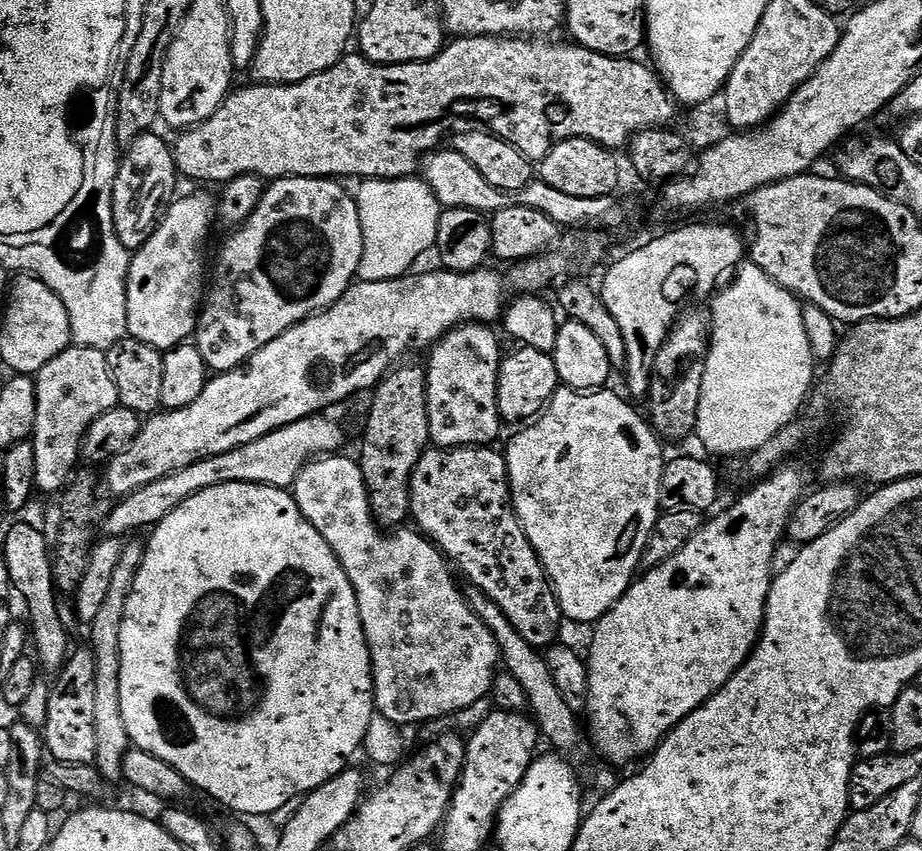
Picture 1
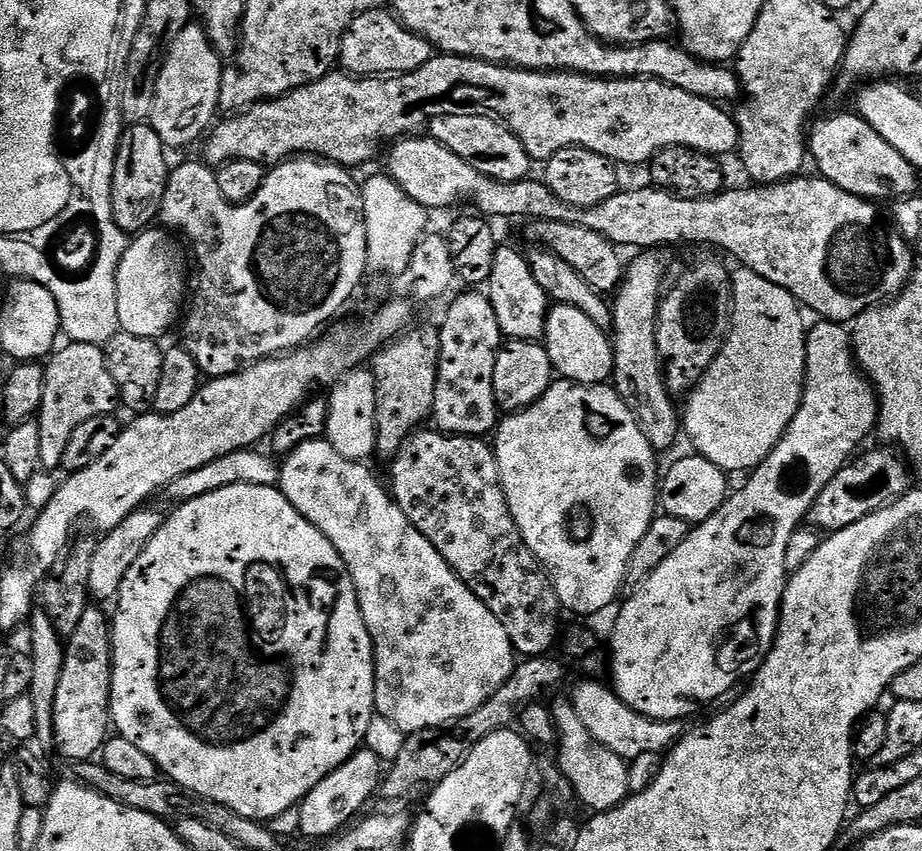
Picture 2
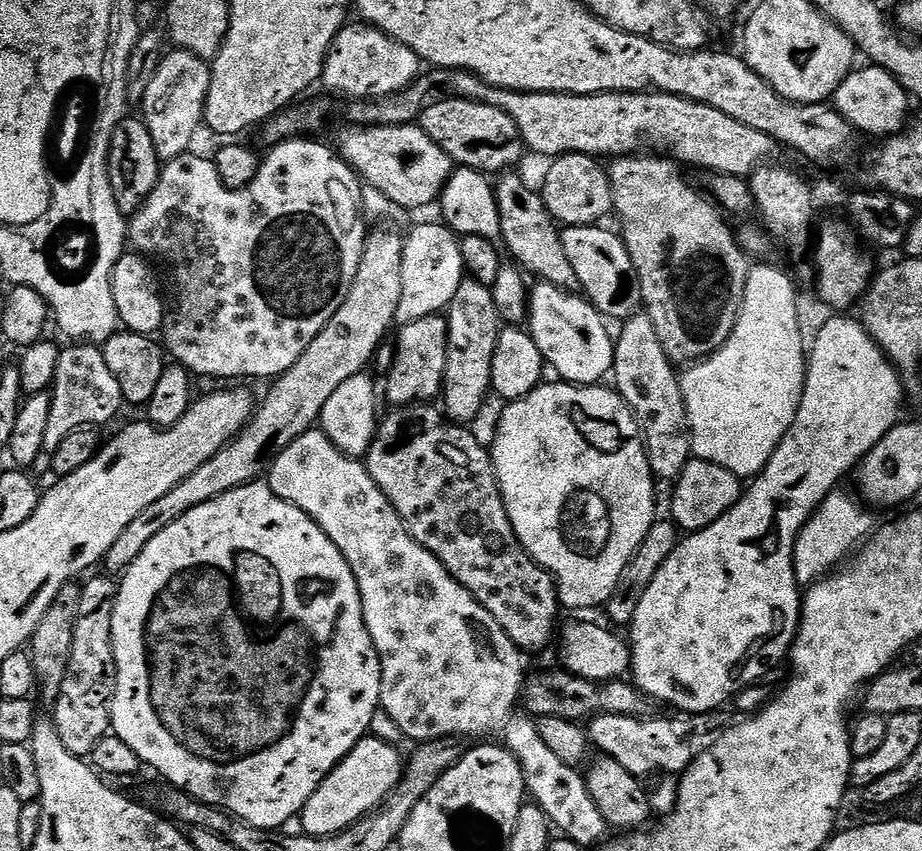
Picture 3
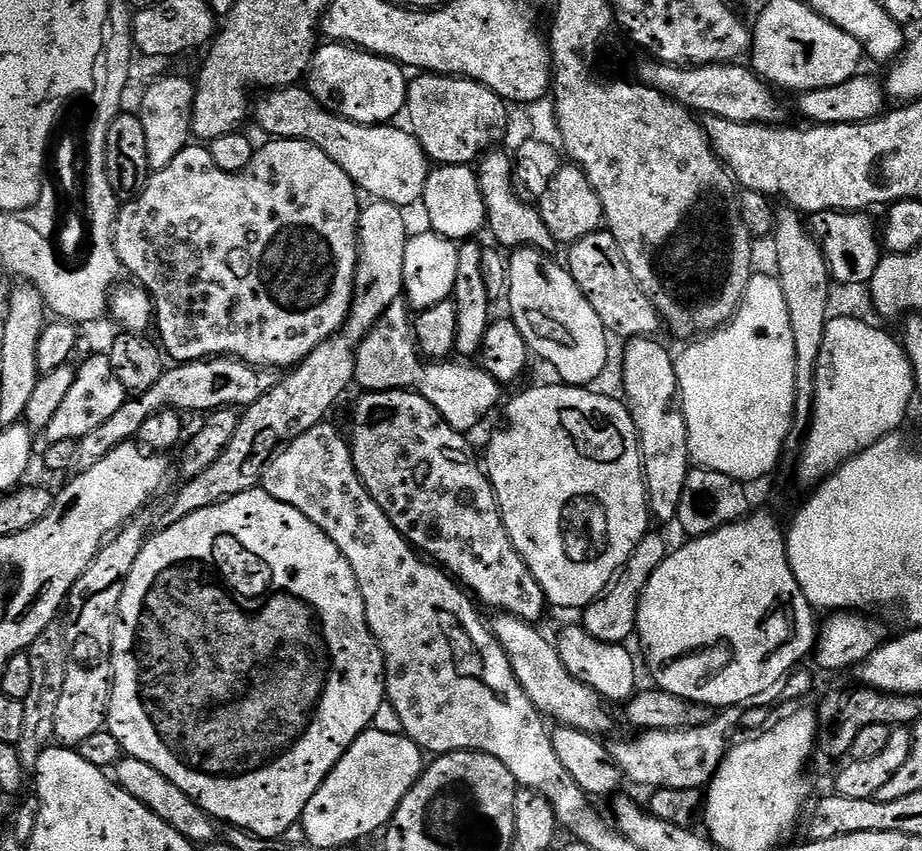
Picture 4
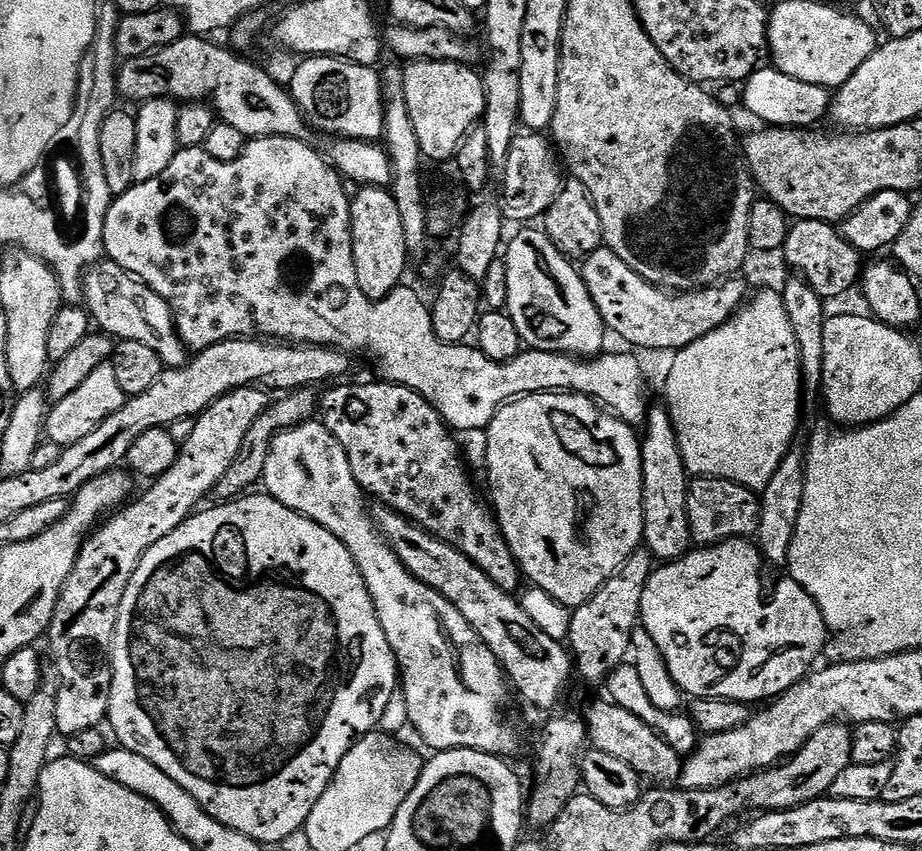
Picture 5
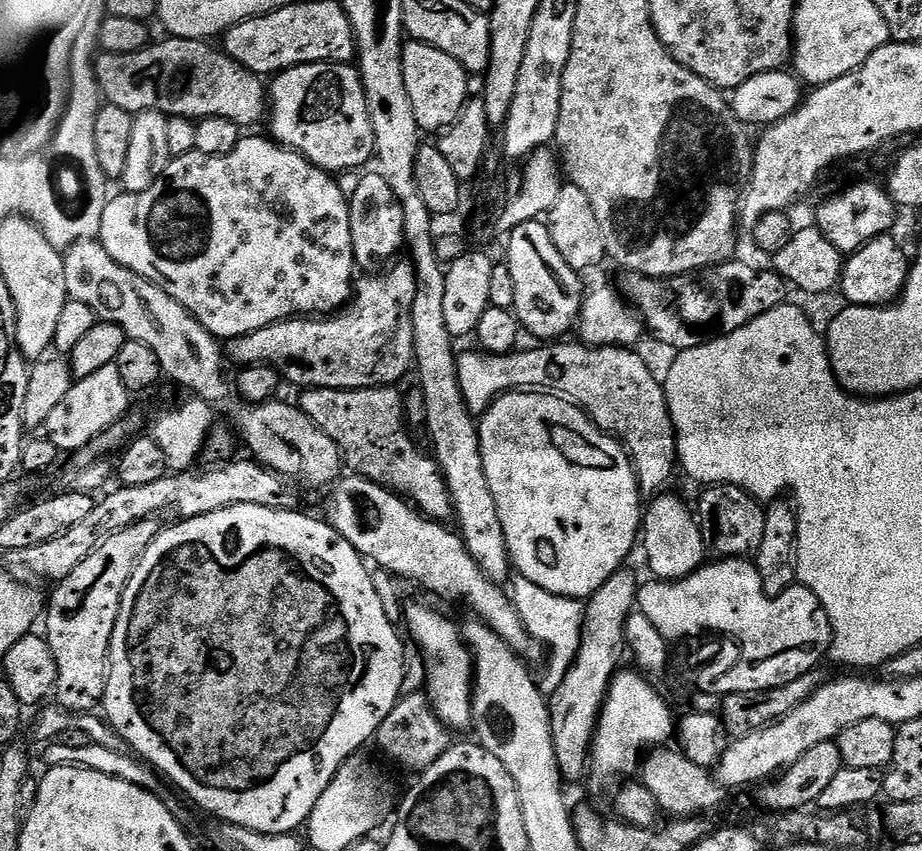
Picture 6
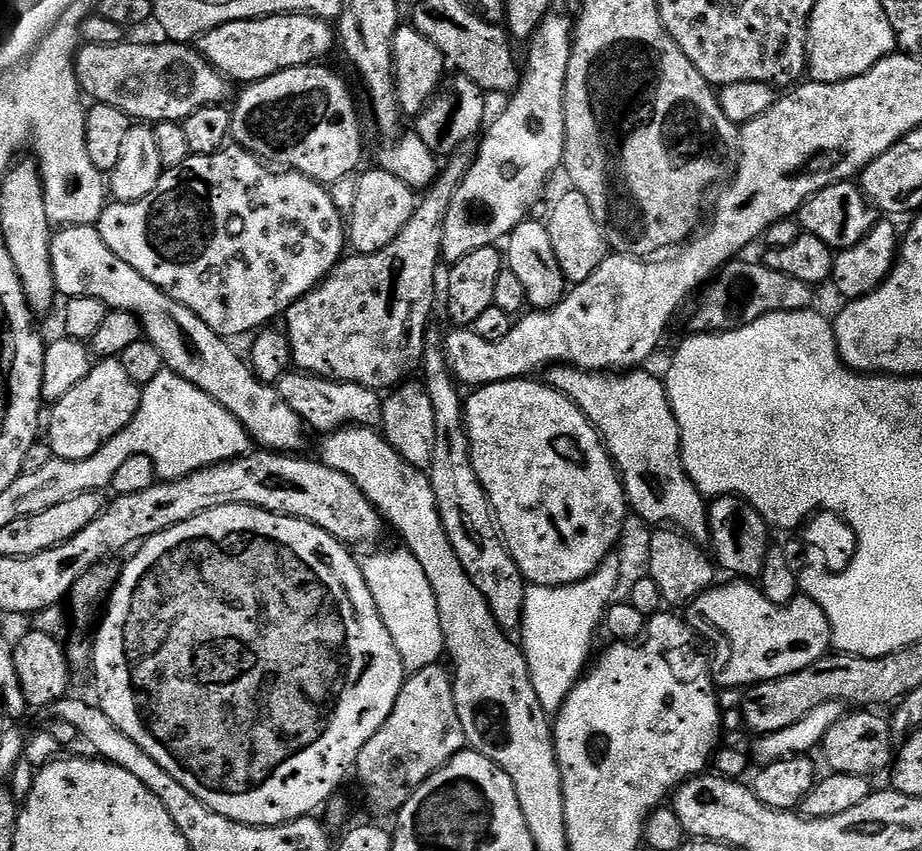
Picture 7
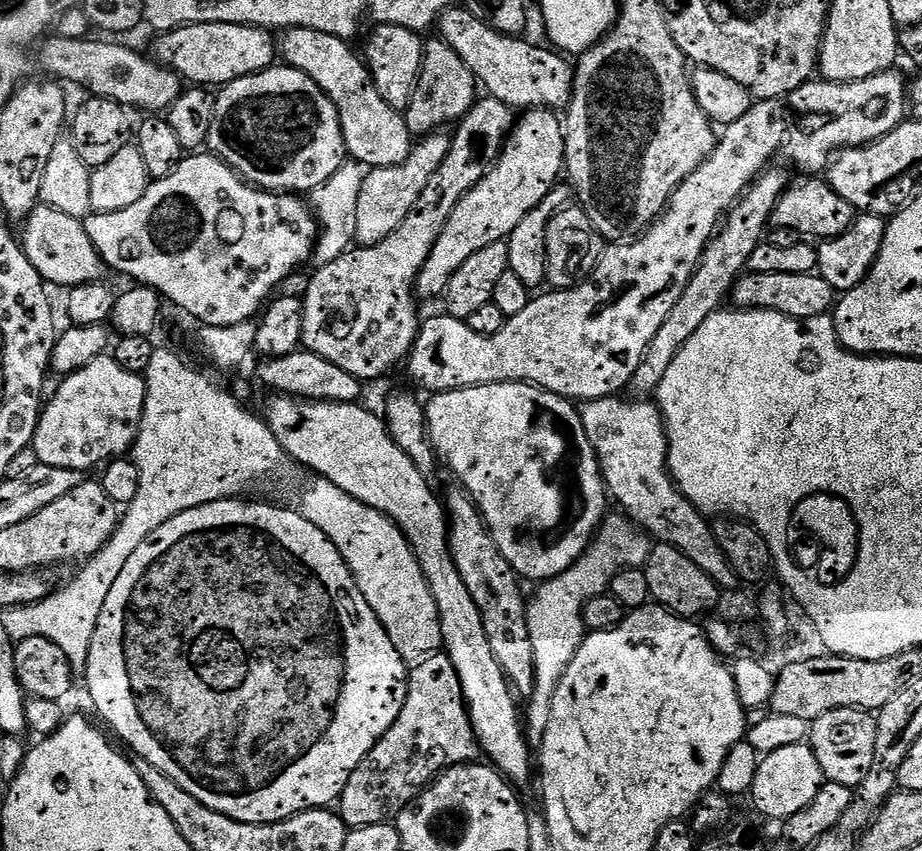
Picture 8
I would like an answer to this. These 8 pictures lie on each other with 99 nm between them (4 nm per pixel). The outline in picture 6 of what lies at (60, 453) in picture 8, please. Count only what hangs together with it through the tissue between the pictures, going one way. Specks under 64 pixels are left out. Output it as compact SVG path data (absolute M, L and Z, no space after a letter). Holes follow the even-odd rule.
M102 366L98 374L90 374L90 378L82 378L73 383L70 394L54 406L46 425L46 439L54 442L58 446L61 454L71 454L78 451L86 442L98 438L114 422L118 422L122 417L127 416L130 411L130 394L118 374L118 366Z

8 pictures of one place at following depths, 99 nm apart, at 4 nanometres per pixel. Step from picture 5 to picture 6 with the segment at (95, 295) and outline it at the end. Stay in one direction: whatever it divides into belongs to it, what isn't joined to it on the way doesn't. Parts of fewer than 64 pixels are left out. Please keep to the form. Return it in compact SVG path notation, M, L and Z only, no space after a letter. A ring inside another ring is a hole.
M96 238L83 240L81 244L67 249L64 265L68 299L90 306L97 321L118 326L128 339L150 346L150 350L158 354L164 376L189 388L192 391L189 393L213 406L219 406L227 398L228 380L224 377L226 356L221 345L181 304L174 302L170 294L134 274L126 266L114 262Z

